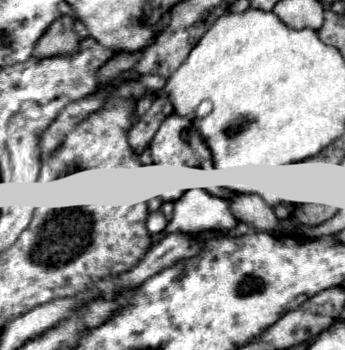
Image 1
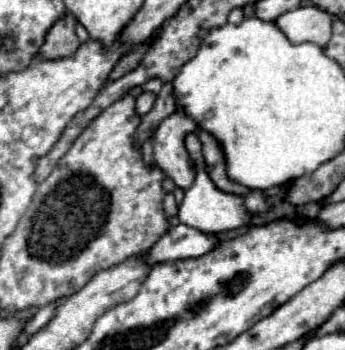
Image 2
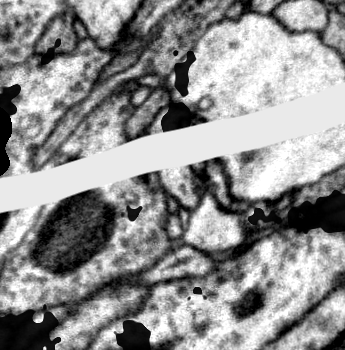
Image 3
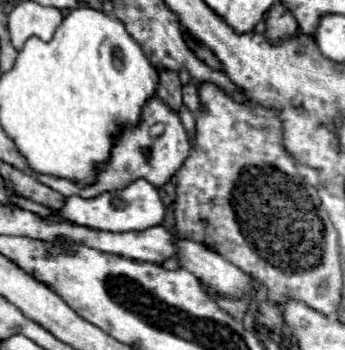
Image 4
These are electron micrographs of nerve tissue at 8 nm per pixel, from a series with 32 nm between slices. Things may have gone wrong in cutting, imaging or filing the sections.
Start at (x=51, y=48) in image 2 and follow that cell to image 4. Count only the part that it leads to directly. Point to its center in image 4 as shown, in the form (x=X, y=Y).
(x=280, y=24)

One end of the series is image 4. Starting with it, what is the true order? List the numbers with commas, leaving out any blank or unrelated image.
4, 2, 3, 1

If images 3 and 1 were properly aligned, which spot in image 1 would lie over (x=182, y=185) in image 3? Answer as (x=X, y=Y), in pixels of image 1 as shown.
(x=171, y=157)

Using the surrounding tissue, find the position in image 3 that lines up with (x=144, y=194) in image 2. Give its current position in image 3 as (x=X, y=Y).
(x=149, y=210)

